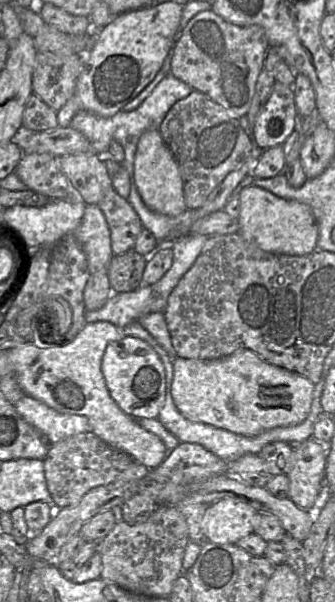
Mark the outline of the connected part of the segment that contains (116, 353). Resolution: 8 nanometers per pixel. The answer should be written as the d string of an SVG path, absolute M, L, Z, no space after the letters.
M123 336L109 343L102 358L101 370L112 399L125 414L135 419L159 416L165 402L165 369L159 355L148 343L133 336Z

